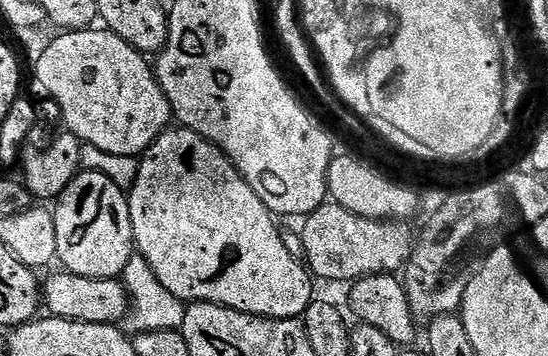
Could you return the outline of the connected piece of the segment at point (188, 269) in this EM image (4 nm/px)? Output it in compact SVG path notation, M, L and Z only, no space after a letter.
M168 128L138 163L138 175L128 190L130 219L137 253L156 272L156 280L172 296L189 304L211 302L255 314L261 318L301 319L313 302L312 275L299 259L293 258L282 240L275 215L252 192L240 172L218 146L185 128Z

